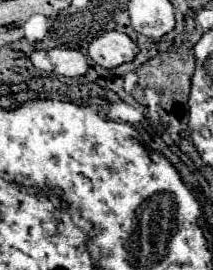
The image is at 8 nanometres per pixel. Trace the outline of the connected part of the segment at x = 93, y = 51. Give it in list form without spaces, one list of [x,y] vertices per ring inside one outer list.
[[[109,31],[91,41],[89,45],[89,57],[93,59],[93,63],[105,69],[115,69],[123,63],[129,63],[135,59],[137,53],[137,45],[125,33],[119,31]]]

